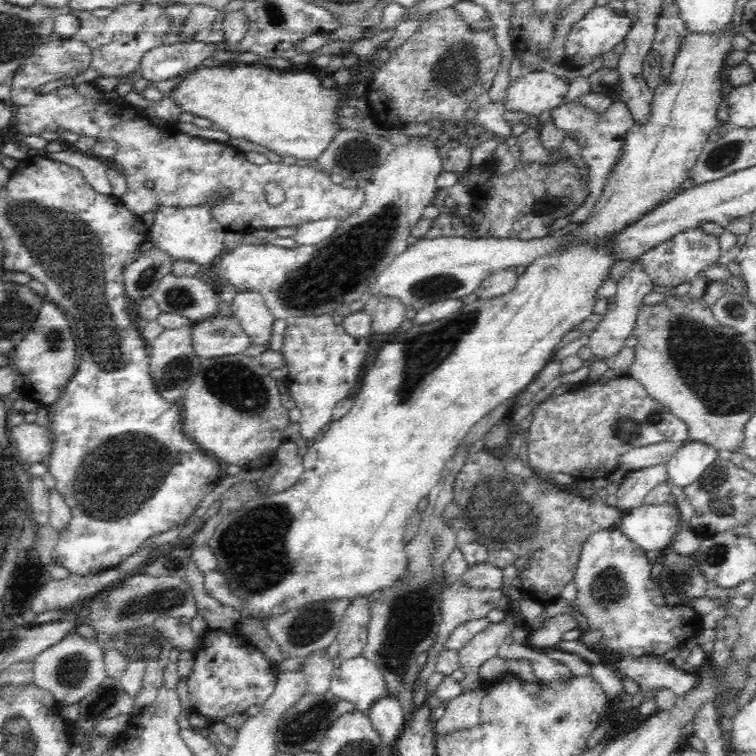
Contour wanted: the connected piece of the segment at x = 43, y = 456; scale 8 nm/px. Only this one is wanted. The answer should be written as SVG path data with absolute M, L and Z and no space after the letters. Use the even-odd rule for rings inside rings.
M24 422L10 430L9 439L17 455L16 460L24 466L32 466L36 462L48 463L47 458L52 452L53 445L52 435L47 426Z

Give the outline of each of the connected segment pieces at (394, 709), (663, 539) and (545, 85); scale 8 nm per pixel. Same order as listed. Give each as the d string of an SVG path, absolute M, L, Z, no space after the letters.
M387 691L372 700L364 712L386 742L392 743L405 720L402 701Z
M667 504L642 505L623 511L616 528L644 552L660 552L670 542L679 517L678 509Z
M554 72L526 73L510 82L502 103L508 112L524 112L528 116L546 118L549 110L564 100L569 83L565 77L557 77Z

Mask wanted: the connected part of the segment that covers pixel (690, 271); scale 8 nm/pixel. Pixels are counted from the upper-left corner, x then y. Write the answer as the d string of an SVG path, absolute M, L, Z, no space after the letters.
M686 226L670 238L664 238L662 242L654 244L643 252L641 257L654 285L684 288L694 276L701 275L706 268L716 264L721 254L722 250L715 234L708 234L697 226Z

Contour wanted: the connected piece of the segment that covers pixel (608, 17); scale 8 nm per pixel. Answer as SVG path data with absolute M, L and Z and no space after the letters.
M595 5L588 10L583 18L574 22L565 35L563 45L567 55L567 62L575 61L580 66L590 63L595 57L610 51L616 44L622 41L632 28L631 16L625 12L621 13L610 9L607 5Z

